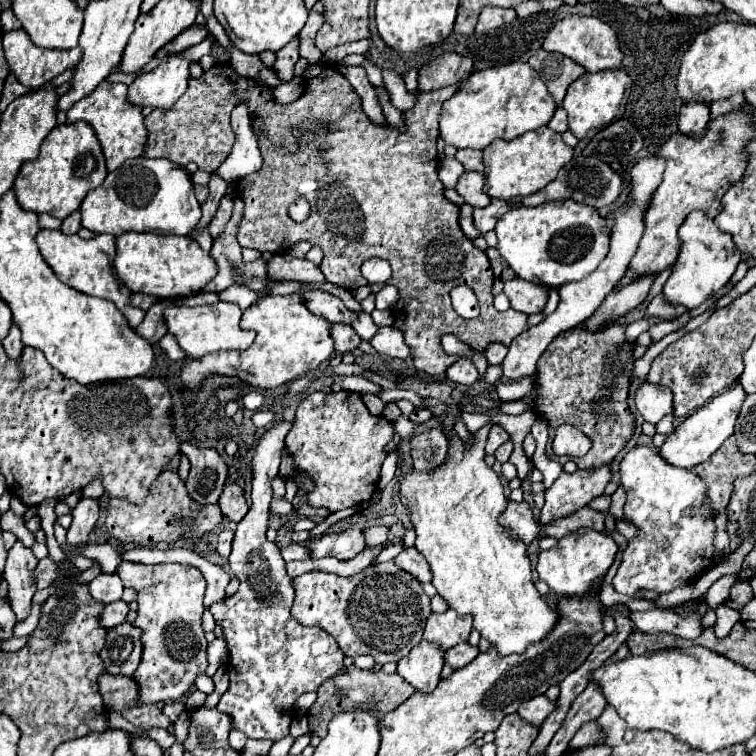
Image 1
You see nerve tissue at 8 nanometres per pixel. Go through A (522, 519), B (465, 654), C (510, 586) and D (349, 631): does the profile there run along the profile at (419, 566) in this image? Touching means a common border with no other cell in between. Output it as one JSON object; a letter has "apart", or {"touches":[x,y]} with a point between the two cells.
{"A":"apart","B":"apart","C":{"touches":[426,560]},"D":{"touches":[407,572]}}

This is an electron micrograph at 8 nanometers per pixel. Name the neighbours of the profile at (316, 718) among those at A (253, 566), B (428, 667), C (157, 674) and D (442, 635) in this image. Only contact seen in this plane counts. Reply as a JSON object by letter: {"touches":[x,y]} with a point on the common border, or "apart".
{"A":{"touches":[329,677]},"B":{"touches":[406,681]},"C":"apart","D":"apart"}

